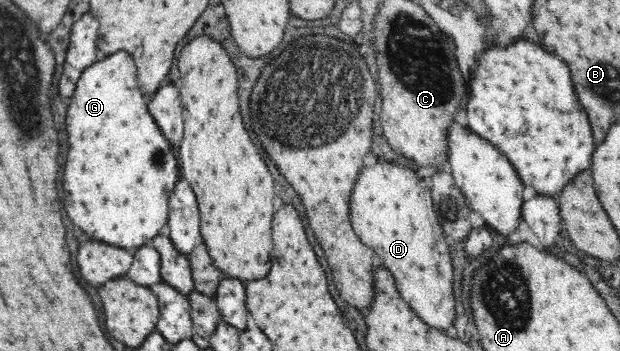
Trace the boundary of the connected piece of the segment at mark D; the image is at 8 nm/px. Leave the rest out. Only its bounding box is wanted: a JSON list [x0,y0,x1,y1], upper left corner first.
[350,160,456,329]

